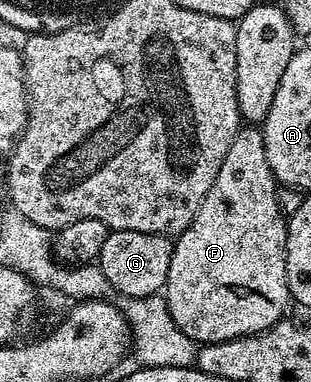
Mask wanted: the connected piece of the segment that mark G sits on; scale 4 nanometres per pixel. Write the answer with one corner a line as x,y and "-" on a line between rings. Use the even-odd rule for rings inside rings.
111,231
104,241
96,260
102,268
107,284
122,297
149,299
157,296
166,286
168,265
172,265
173,242
165,235
139,231

